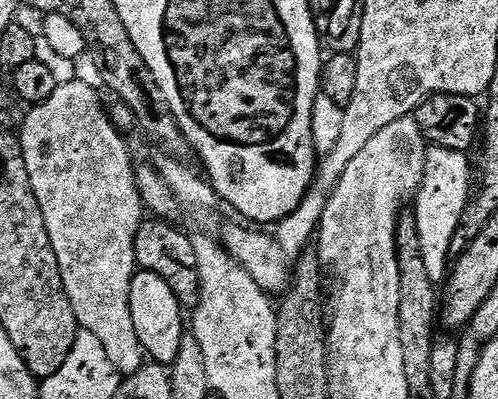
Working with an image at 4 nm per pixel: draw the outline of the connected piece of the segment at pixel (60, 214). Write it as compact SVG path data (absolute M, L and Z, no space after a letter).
M70 81L64 85L59 85L45 103L30 106L26 110L27 118L23 121L23 126L17 129L19 146L25 159L25 171L29 171L29 183L33 187L33 195L37 195L37 207L41 207L41 215L45 215L45 231L49 231L49 243L53 247L53 255L57 255L57 267L61 267L61 283L65 283L65 295L69 295L69 303L73 307L73 315L77 319L80 330L93 334L105 347L105 355L109 355L109 363L117 367L121 375L135 373L145 363L145 354L141 348L141 339L137 339L137 331L133 328L133 311L129 307L129 291L131 290L131 280L136 275L137 266L135 263L135 236L139 226L145 220L145 210L143 200L139 194L139 188L135 182L136 166L131 165L131 153L127 150L124 134L115 128L111 122L111 114L105 108L100 90L89 87L89 83L80 81Z

